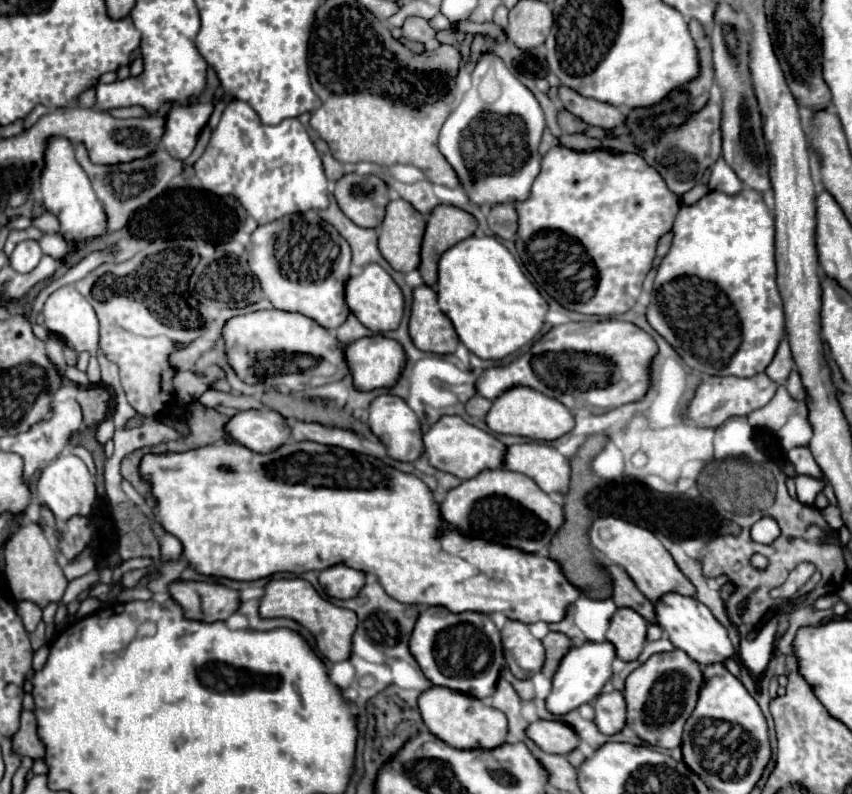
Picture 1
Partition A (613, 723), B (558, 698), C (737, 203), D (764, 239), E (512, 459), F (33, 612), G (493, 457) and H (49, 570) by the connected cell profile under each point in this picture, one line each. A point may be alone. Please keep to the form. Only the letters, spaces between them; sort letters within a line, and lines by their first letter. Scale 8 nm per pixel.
A
B
C D
E
F
G
H

